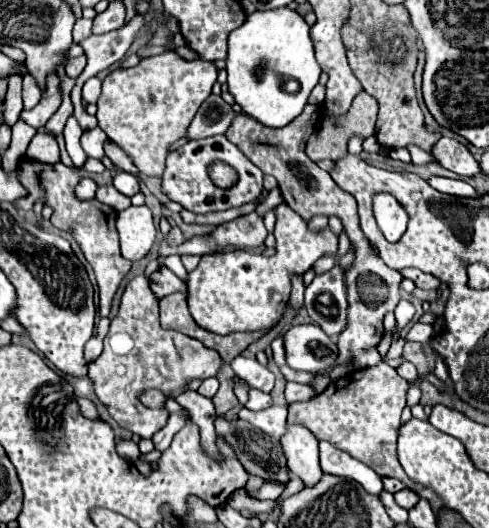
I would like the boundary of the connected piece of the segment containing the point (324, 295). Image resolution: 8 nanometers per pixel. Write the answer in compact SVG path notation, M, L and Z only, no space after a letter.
M342 230L333 270L315 276L315 280L305 288L305 308L313 322L329 336L339 336L347 326L347 290L337 260L347 253L349 247L350 240Z

